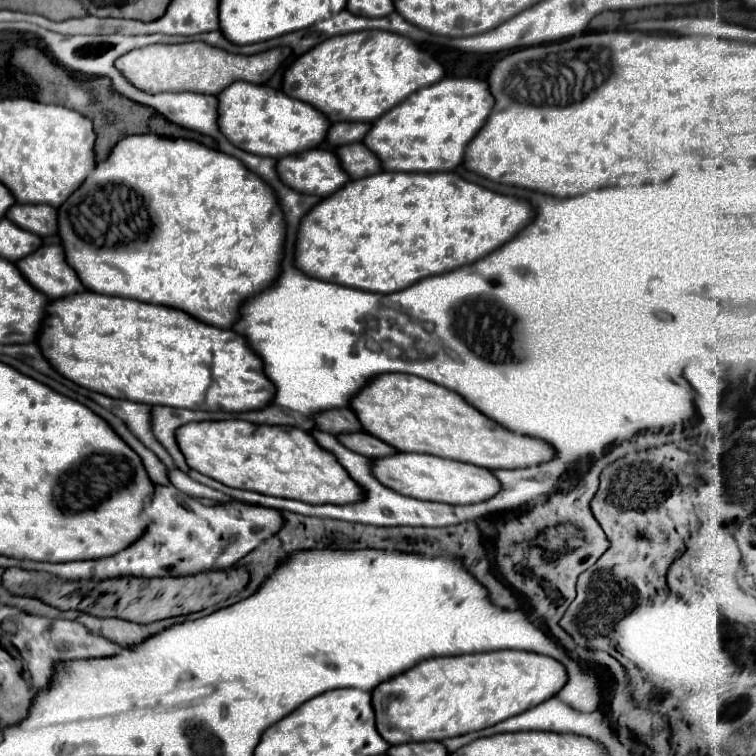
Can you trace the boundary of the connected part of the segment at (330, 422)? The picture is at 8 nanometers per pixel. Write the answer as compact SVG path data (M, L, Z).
M331 409L331 413L319 413L317 429L329 435L343 435L343 433L359 433L363 431L357 415L353 409Z

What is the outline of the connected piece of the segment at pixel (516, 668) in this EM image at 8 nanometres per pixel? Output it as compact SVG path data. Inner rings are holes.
M489 651L475 655L455 655L455 657L431 657L409 671L377 685L373 689L373 709L377 719L379 735L391 743L407 743L407 741L443 741L447 737L465 735L471 731L481 731L499 721L515 717L517 713L525 713L527 709L539 705L555 697L567 683L567 671L553 657L545 657L541 653L531 651Z

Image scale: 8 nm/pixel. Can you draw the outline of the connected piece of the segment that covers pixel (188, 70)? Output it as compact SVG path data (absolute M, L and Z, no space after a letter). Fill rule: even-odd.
M181 43L181 45L149 45L149 47L129 51L115 61L115 67L119 67L121 73L125 73L125 77L133 85L139 85L139 89L147 93L193 91L193 93L219 95L227 85L235 81L267 83L269 77L283 63L285 63L285 55L279 47L245 57L245 55L223 51L207 43Z

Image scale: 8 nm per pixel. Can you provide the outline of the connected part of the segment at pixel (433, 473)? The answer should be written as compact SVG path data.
M397 453L397 457L385 457L383 461L373 461L373 475L389 489L423 501L439 501L449 505L473 505L495 497L501 491L501 483L495 475L483 467L441 459L423 453Z

